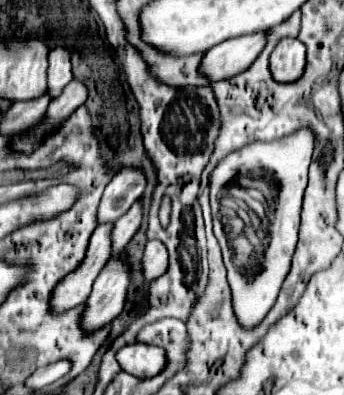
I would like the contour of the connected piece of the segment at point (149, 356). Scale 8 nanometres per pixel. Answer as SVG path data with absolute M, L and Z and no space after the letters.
M142 342L124 346L116 354L116 360L124 372L136 378L154 378L168 364L168 358L164 350L160 350L160 346L150 346Z

